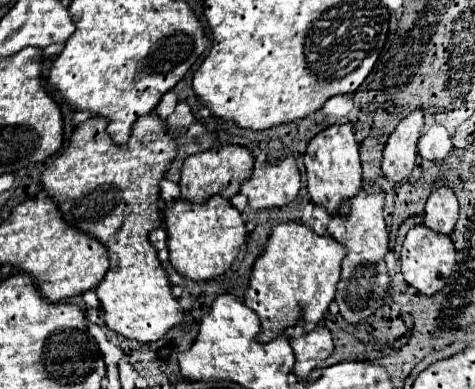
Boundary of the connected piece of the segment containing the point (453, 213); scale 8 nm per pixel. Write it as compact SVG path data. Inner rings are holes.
M438 188L426 202L424 224L438 234L452 234L458 220L458 200L450 188Z

